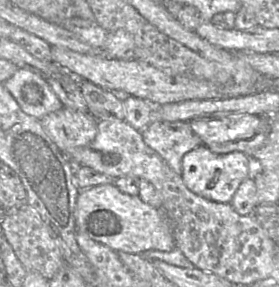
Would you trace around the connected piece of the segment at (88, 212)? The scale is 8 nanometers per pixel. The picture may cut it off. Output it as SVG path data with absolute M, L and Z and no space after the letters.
M114 183L79 190L75 229L115 252L141 254L148 250L169 252L176 248L171 226L163 211L144 203L138 195L122 193Z

